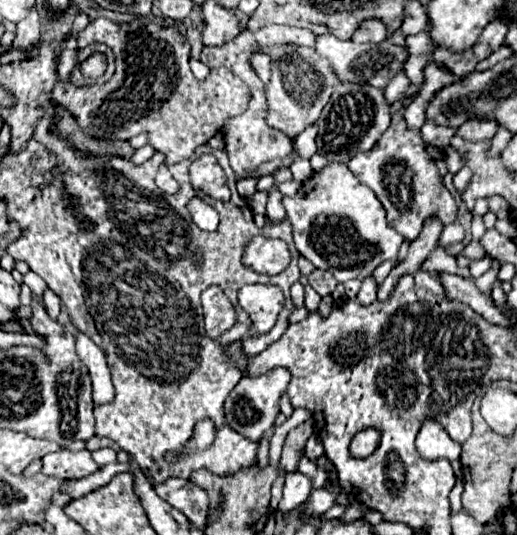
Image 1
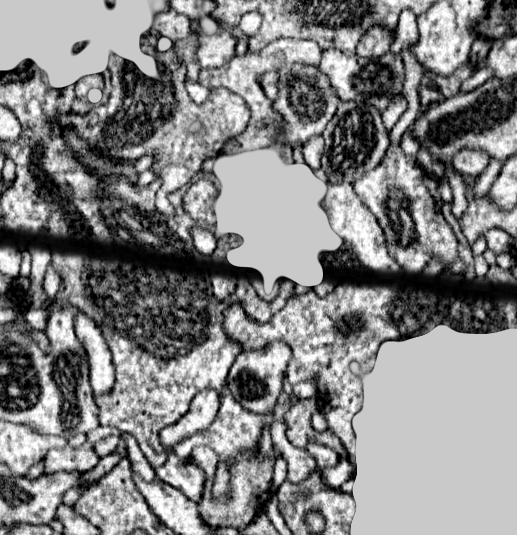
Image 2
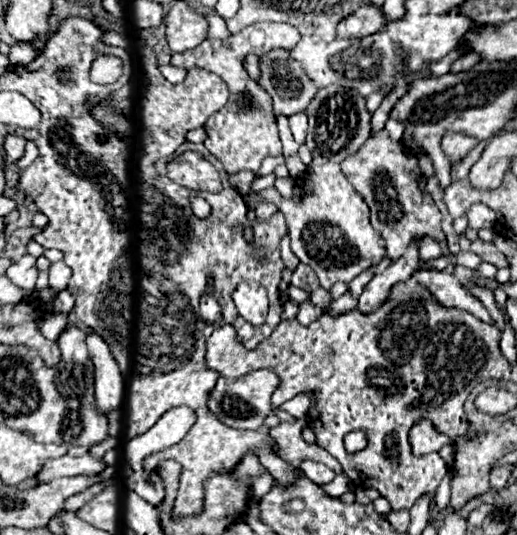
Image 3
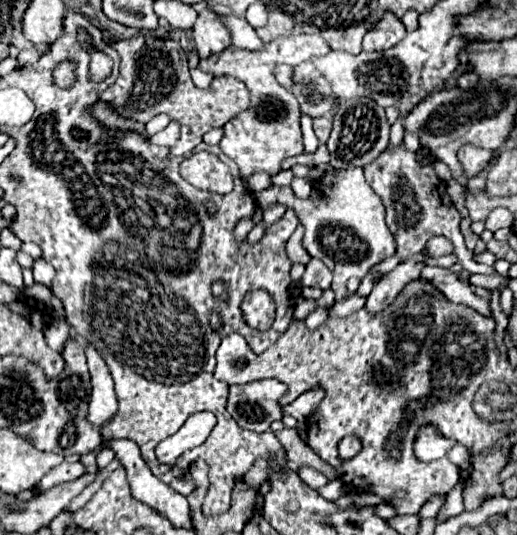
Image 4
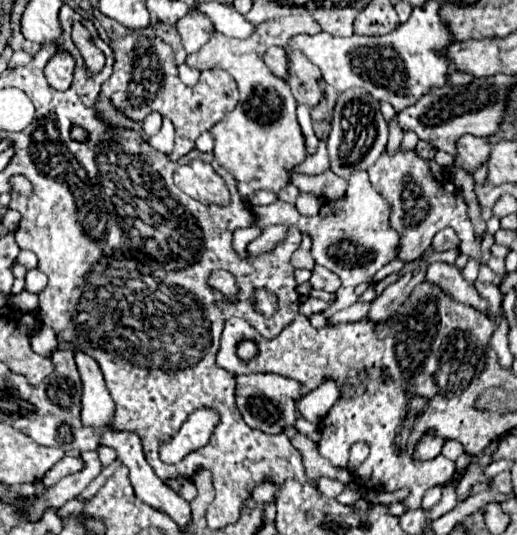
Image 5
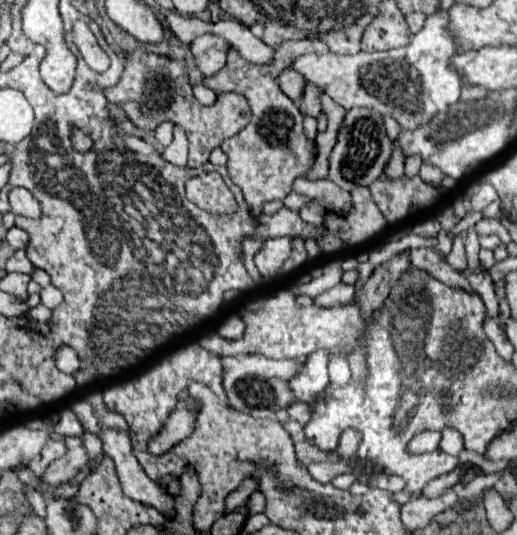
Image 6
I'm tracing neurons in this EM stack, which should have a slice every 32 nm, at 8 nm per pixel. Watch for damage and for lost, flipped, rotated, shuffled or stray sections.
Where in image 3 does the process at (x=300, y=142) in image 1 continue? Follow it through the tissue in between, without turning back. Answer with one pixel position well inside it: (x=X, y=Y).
(x=298, y=124)

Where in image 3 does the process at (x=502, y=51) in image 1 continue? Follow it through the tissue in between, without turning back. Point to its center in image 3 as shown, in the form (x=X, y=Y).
(x=470, y=60)

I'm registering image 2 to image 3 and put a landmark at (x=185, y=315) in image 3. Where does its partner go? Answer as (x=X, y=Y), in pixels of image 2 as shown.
(x=198, y=285)

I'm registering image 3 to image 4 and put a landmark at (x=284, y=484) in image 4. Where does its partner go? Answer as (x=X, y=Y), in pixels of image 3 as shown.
(x=285, y=484)

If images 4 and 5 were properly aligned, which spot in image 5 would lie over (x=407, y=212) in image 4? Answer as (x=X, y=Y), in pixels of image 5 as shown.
(x=414, y=207)

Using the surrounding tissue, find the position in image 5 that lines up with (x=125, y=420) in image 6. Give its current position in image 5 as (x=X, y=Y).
(x=139, y=433)

